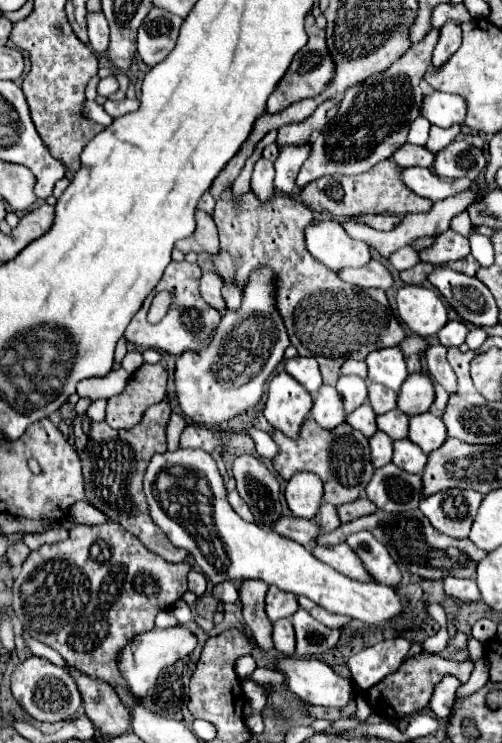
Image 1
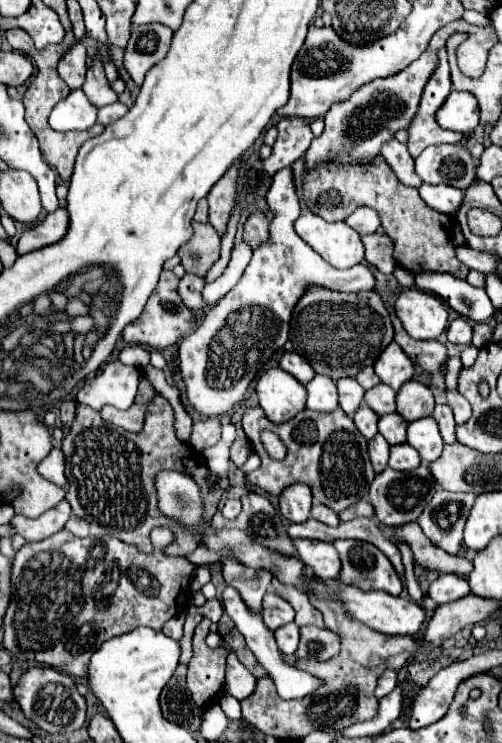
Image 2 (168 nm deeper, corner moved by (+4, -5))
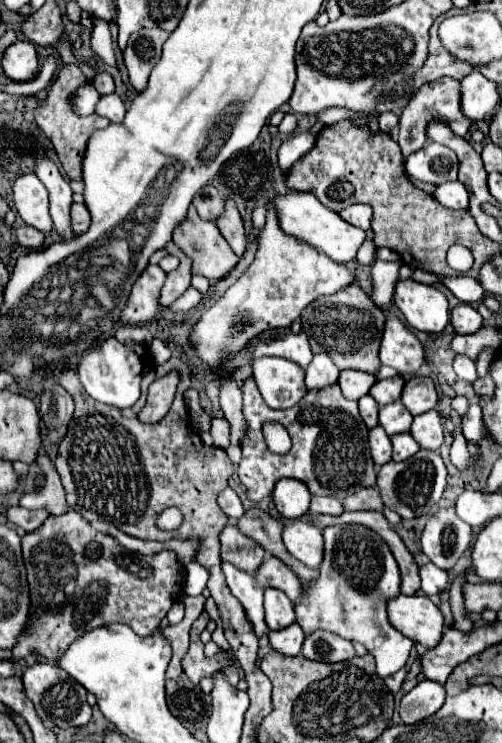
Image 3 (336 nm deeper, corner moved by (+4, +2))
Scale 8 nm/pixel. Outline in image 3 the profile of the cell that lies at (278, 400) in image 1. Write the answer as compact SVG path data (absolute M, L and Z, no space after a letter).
M258 358L254 364L254 380L258 384L258 390L262 394L262 398L266 400L266 404L270 408L290 408L296 402L300 402L300 398L306 394L306 386L304 386L304 370L286 358Z

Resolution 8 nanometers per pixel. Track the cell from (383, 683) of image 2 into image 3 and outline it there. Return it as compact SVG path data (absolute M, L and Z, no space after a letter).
M338 524L338 526L326 526L322 530L324 536L324 558L318 568L318 578L310 582L302 582L302 596L294 602L296 608L296 622L304 630L304 634L312 634L316 630L326 630L332 634L338 634L346 640L360 642L368 648L368 652L376 660L376 670L382 678L396 674L400 668L404 668L408 654L414 646L410 638L406 638L402 632L398 632L386 614L388 600L396 598L400 594L400 572L398 564L388 548L388 544L370 528L362 524Z

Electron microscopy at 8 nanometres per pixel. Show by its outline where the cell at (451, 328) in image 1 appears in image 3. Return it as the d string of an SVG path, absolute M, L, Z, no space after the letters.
M458 304L452 310L452 326L458 334L474 334L476 330L482 328L484 318L478 314L478 310L470 304Z

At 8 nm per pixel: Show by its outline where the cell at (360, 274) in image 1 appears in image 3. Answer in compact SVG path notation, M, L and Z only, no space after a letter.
M270 202L268 220L260 232L256 260L242 274L242 278L232 284L210 310L202 314L190 340L194 342L200 360L218 372L224 358L234 358L246 348L250 338L268 328L288 328L320 294L334 294L352 280L354 272L348 266L332 262L326 254L312 250L312 246L304 246L304 242L288 238L288 234L280 234L280 226L276 226L276 214L272 214Z

